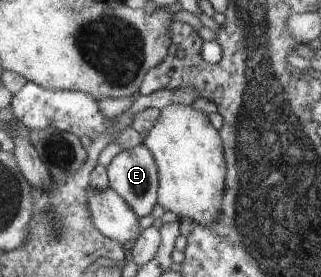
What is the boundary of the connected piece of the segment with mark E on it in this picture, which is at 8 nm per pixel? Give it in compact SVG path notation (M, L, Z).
M145 144L124 149L113 158L107 168L110 188L122 196L140 217L151 215L154 206L159 204L159 166L154 154Z

